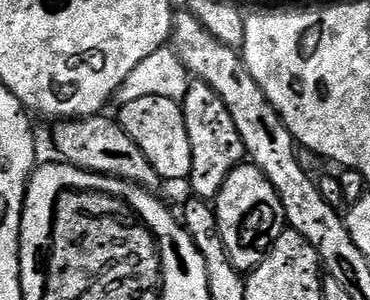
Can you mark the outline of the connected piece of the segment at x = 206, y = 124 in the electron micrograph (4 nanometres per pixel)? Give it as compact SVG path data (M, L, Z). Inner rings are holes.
M192 81L186 90L182 106L186 133L190 133L190 149L192 150L191 194L197 199L212 201L222 189L228 174L245 162L244 142L238 133L238 125L234 125L234 117L230 117L230 109L226 109L222 97L209 83Z

